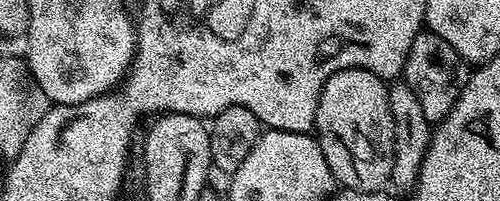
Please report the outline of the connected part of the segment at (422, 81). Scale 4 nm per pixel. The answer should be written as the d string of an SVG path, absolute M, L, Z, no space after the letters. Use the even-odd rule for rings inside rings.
M428 28L419 32L416 40L412 40L412 48L408 48L408 60L402 69L405 84L420 100L424 116L431 124L445 122L471 73L471 67L458 55L456 48L452 48L444 36L434 34Z

